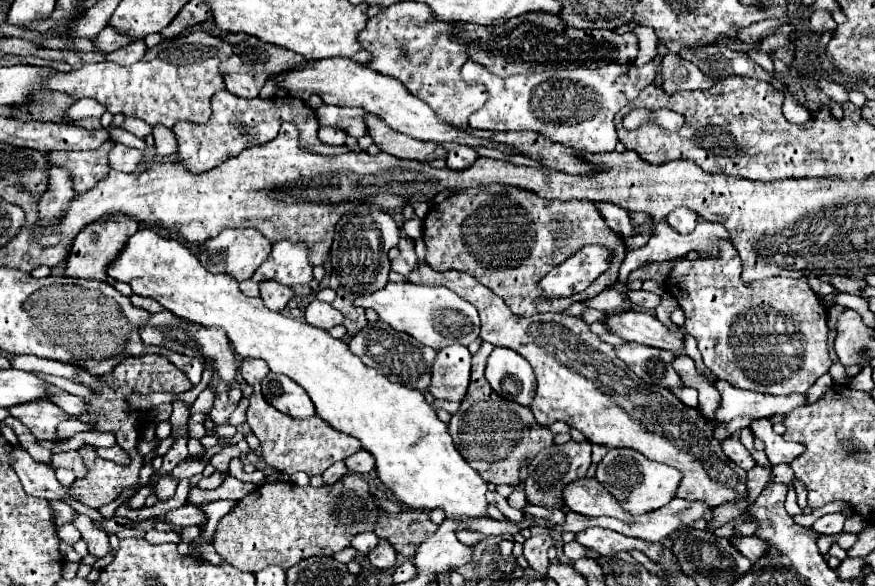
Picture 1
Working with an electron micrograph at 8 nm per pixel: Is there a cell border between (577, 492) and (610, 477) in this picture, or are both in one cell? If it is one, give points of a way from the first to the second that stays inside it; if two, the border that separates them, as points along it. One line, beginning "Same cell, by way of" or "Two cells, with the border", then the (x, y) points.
Two cells, with the border (596, 477), (606, 487), (608, 493), (621, 503), (621, 508), (624, 508), (625, 512), (631, 513), (633, 516)

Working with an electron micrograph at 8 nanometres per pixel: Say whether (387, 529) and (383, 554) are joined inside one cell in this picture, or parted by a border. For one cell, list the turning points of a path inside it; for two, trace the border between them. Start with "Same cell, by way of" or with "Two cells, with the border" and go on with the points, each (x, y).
Two cells, with the border (380, 539), (385, 539), (386, 541), (388, 541), (388, 543), (390, 543), (390, 545), (392, 545), (392, 547), (397, 551), (399, 557)

